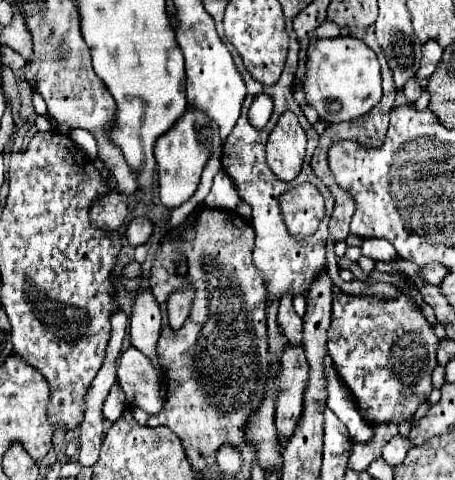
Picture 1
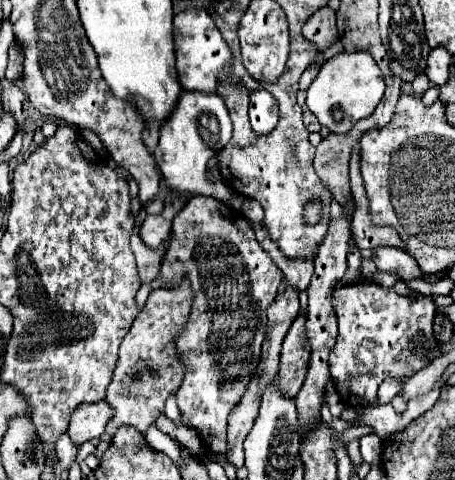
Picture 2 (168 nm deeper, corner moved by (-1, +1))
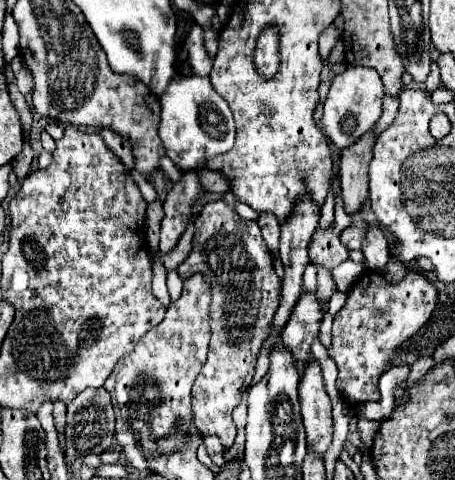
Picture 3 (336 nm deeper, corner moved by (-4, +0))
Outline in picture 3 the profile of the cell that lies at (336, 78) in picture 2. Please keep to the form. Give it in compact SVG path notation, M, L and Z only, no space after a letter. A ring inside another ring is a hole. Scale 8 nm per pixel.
M348 67L344 73L336 75L328 97L324 101L324 115L322 123L328 137L334 141L338 149L346 149L356 143L374 123L380 119L382 113L382 81L374 69L368 67Z

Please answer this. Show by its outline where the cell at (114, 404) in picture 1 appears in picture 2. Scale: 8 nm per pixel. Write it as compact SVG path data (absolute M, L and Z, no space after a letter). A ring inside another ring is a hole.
M99 400L95 404L83 404L81 408L77 408L77 412L73 412L73 420L69 422L69 436L73 444L81 446L83 442L103 434L111 418L113 418L113 406L107 400Z

